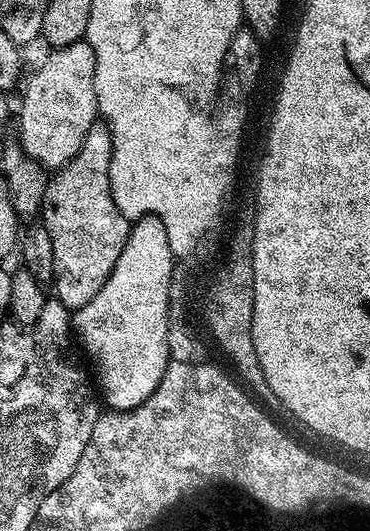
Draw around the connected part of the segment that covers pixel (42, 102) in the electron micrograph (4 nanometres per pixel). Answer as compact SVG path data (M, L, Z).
M83 40L57 47L29 80L20 108L19 141L30 156L43 166L56 170L70 162L83 146L88 129L98 116L98 101L95 98L95 53L89 42Z

